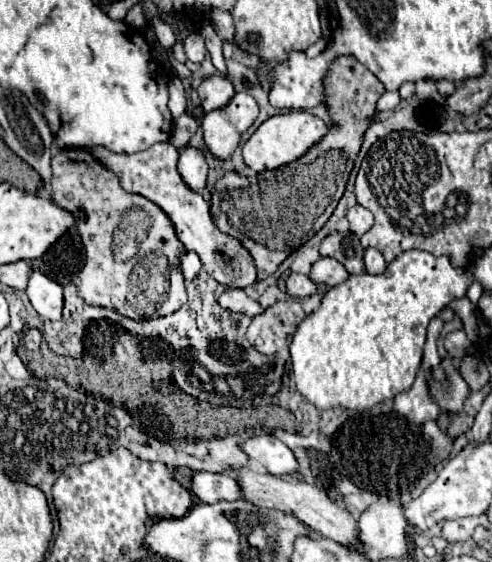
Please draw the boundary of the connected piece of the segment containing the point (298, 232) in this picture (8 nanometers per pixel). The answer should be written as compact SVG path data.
M337 57L323 79L323 105L331 117L327 135L297 161L277 171L263 171L263 193L257 175L249 177L245 187L241 181L243 177L237 175L237 187L213 189L211 215L215 225L219 231L237 237L251 253L259 279L271 277L293 251L307 243L327 223L345 193L347 179L361 151L363 135L375 121L377 101L383 93L383 83L357 59Z

